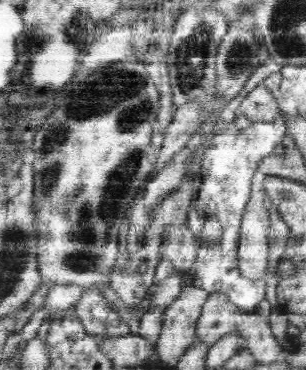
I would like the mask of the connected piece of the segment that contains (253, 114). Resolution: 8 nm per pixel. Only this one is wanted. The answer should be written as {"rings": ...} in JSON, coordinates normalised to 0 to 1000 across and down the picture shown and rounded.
{"rings":[[[846,224],[837,238],[807,254],[807,265],[794,270],[788,292],[801,297],[794,308],[807,308],[804,316],[824,332],[899,330],[905,308],[912,308],[905,268],[859,224]]]}

